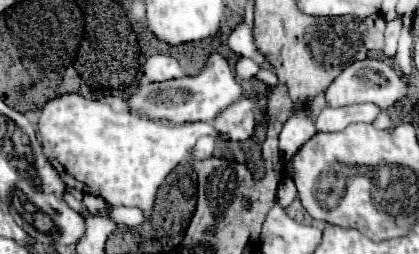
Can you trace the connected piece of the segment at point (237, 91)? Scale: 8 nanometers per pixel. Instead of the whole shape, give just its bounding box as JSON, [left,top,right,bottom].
[128,53,244,125]

